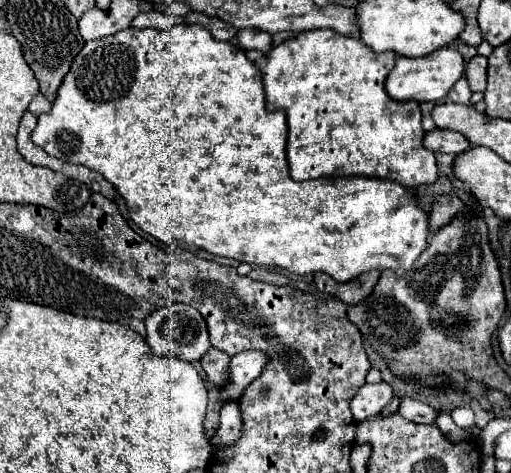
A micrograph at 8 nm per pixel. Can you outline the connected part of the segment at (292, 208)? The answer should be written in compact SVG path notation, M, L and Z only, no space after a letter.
M176 24L168 30L154 30L154 28L126 28L112 36L104 36L98 40L90 40L84 44L80 54L74 58L74 64L70 66L70 72L62 80L62 86L58 88L58 94L50 106L48 112L38 116L38 124L32 130L32 142L40 146L46 154L62 158L72 164L82 164L86 168L92 168L100 172L124 198L130 218L134 224L138 224L144 232L152 234L165 245L182 242L198 246L214 256L234 258L238 262L250 262L256 266L280 266L294 274L310 274L310 272L326 272L336 282L348 282L368 270L394 270L398 276L406 274L414 260L424 252L426 240L430 236L428 230L428 216L426 212L416 204L416 196L412 190L406 190L404 186L380 180L380 178L336 178L336 180L306 180L306 182L294 182L288 172L286 162L286 116L284 112L270 112L266 110L264 102L264 86L262 86L262 74L260 70L246 58L246 54L222 40L214 40L208 30L200 24Z

